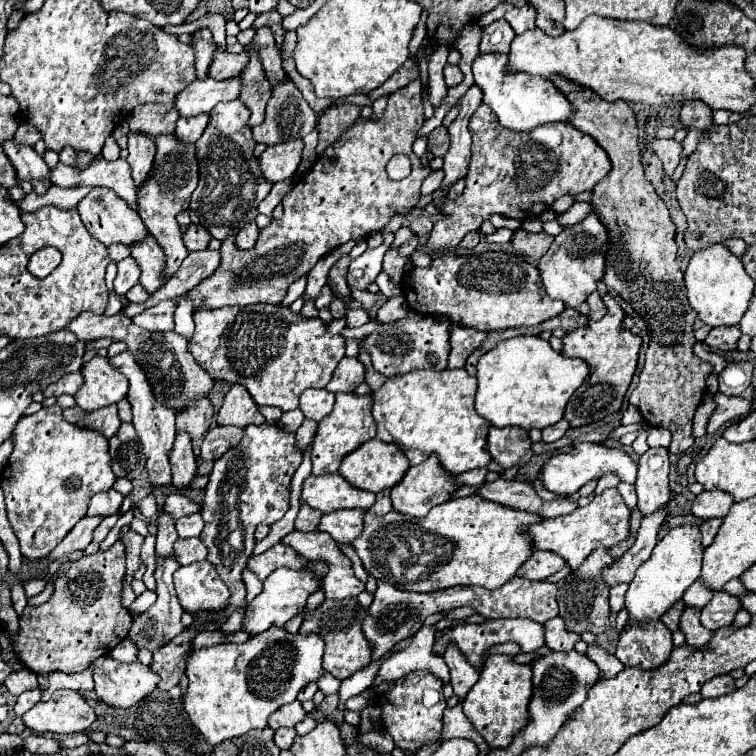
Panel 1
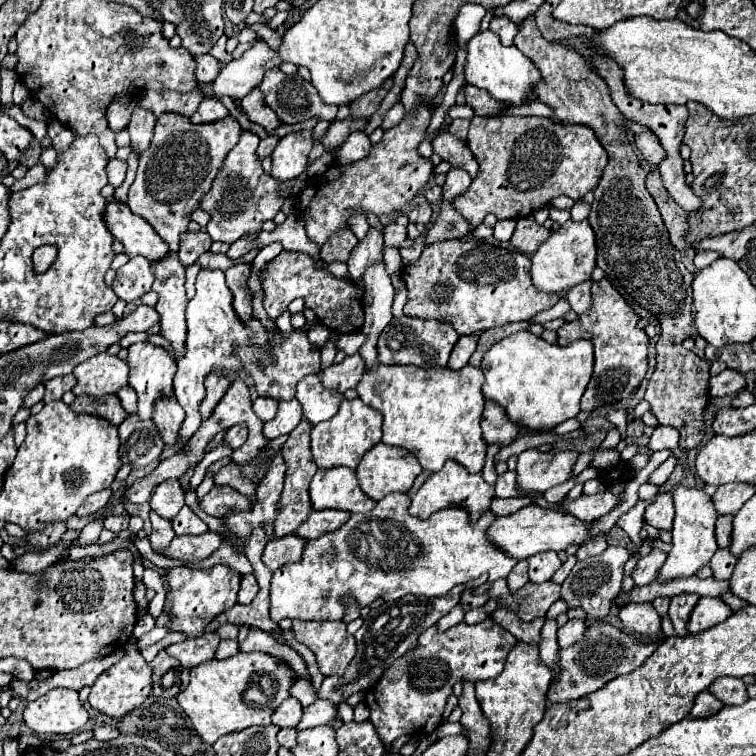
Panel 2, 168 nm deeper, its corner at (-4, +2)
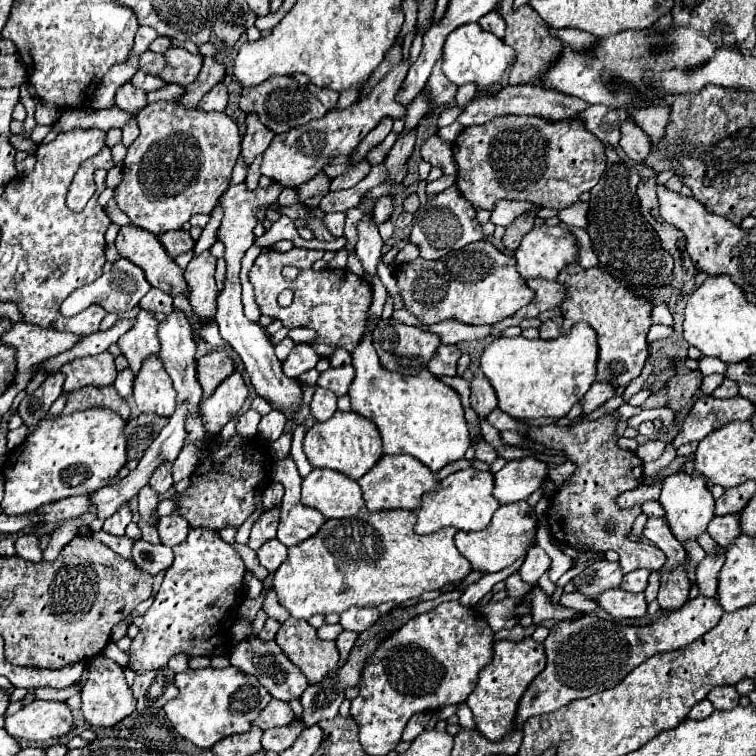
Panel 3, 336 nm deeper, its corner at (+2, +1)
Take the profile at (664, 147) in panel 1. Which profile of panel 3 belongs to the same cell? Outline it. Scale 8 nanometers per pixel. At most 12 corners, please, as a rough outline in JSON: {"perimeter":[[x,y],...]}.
{"perimeter":[[635,121],[621,125],[621,149],[633,161],[649,155],[651,141]]}

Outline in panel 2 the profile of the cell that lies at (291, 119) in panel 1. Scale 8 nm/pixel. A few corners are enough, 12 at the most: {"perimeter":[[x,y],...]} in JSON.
{"perimeter":[[269,134],[259,142],[259,158],[273,152],[279,142],[279,136]]}

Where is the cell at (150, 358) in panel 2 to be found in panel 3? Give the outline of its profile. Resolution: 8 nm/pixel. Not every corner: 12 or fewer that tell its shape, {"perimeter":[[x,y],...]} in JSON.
{"perimeter":[[139,311],[133,329],[117,341],[137,373],[145,357],[159,353],[153,313]]}

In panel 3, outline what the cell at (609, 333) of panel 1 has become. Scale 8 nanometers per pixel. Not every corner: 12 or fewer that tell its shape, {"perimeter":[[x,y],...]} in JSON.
{"perimeter":[[601,267],[557,275],[561,315],[539,337],[579,321],[599,339],[597,381],[627,387],[649,357],[653,303]]}

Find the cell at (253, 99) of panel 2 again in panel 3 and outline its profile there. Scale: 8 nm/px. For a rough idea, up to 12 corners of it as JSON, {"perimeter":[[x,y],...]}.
{"perimeter":[[253,113],[245,119],[247,133],[241,157],[251,165],[275,137]]}

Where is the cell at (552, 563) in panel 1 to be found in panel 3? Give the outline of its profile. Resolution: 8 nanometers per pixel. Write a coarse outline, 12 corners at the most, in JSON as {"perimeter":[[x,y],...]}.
{"perimeter":[[531,547],[519,575],[537,585],[551,559],[541,547]]}

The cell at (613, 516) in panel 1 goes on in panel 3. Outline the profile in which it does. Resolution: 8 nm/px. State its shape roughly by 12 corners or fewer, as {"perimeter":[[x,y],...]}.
{"perimeter":[[525,501],[501,505],[487,529],[457,531],[473,571],[497,573],[531,547]]}

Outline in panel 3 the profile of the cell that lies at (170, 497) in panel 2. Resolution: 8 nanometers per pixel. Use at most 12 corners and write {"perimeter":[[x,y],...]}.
{"perimeter":[[171,461],[159,465],[149,485],[157,493],[171,489]]}

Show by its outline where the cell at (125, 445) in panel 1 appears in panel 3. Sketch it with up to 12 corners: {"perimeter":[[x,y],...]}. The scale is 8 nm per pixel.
{"perimeter":[[139,415],[125,425],[129,459],[141,459],[169,419]]}

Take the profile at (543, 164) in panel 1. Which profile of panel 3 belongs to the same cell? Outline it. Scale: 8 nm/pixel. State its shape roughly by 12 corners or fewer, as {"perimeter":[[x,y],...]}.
{"perimeter":[[497,117],[453,143],[473,207],[565,209],[605,171],[579,119]]}

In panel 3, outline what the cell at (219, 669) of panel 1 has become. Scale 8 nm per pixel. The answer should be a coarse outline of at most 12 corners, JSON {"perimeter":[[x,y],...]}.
{"perimeter":[[235,667],[175,675],[175,731],[209,749],[271,695]]}

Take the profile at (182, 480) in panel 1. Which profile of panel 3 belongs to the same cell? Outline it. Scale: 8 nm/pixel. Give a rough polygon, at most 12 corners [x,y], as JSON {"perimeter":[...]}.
{"perimeter":[[147,357],[133,381],[141,413],[171,417],[175,389],[161,357]]}

